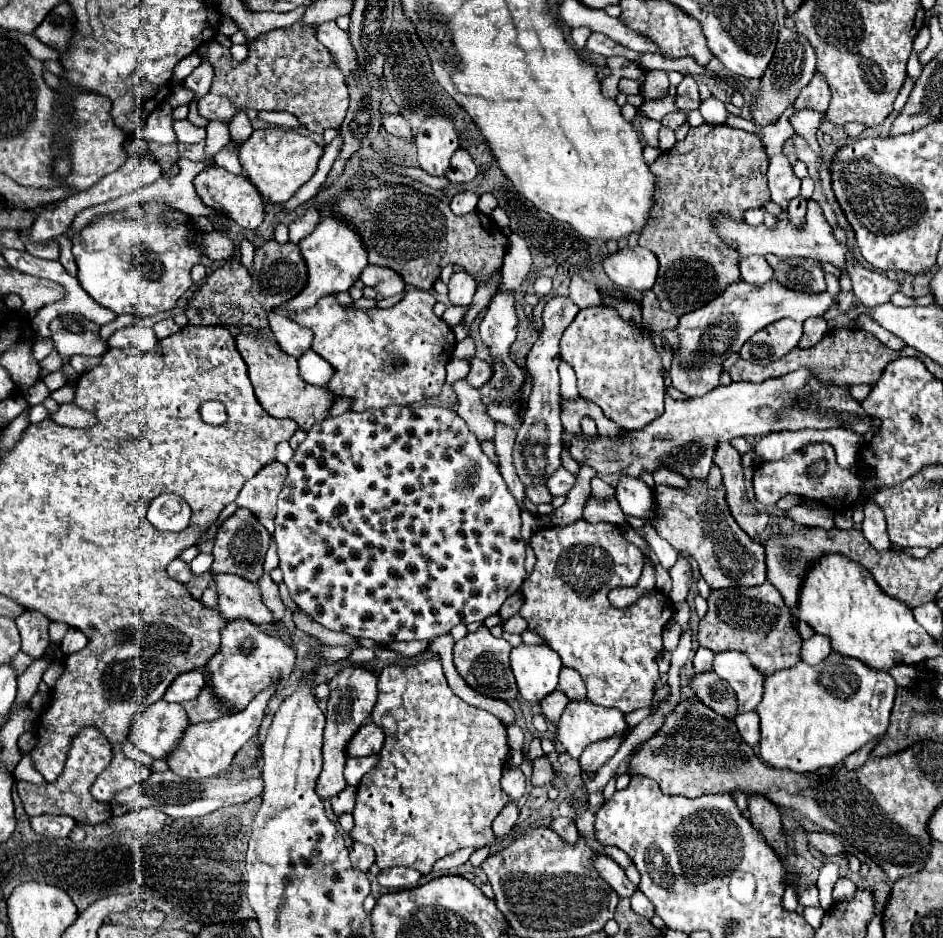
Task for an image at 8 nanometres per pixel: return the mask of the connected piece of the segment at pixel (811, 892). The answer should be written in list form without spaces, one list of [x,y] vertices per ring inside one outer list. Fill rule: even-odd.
[[[809,884],[803,892],[799,892],[799,904],[801,906],[819,906],[817,886],[815,884]]]

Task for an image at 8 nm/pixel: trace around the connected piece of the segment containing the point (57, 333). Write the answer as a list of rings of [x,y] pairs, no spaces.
[[[61,314],[49,322],[49,330],[63,358],[73,354],[101,356],[107,350],[107,344],[99,342],[99,324],[81,314]]]

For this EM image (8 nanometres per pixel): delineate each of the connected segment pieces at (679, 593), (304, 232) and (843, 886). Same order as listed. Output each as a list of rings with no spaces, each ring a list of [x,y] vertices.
[[[679,556],[675,566],[669,568],[669,574],[671,574],[671,580],[673,580],[673,588],[669,592],[671,602],[683,602],[689,594],[689,586],[691,586],[691,578],[693,578],[693,570],[691,570],[689,560]]]
[[[309,208],[309,210],[305,212],[305,216],[301,216],[299,220],[295,220],[295,222],[289,226],[289,240],[291,240],[293,244],[299,244],[305,236],[309,236],[309,234],[315,230],[315,226],[319,224],[319,220],[321,220],[319,212],[317,212],[315,208]]]
[[[839,878],[833,888],[833,900],[851,900],[855,892],[855,882],[849,878]]]

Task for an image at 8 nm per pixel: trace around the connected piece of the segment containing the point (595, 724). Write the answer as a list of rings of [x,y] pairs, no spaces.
[[[569,702],[557,722],[557,740],[571,758],[579,758],[589,744],[625,730],[627,724],[619,710],[593,702]]]

